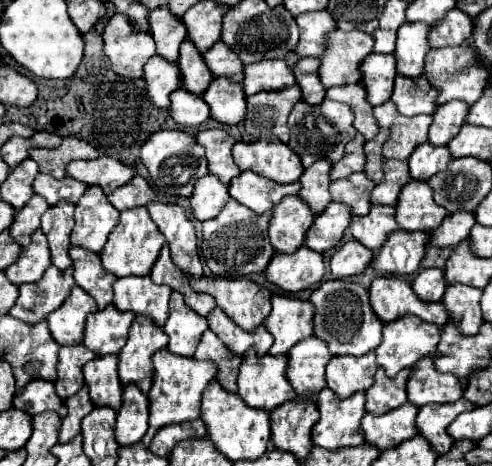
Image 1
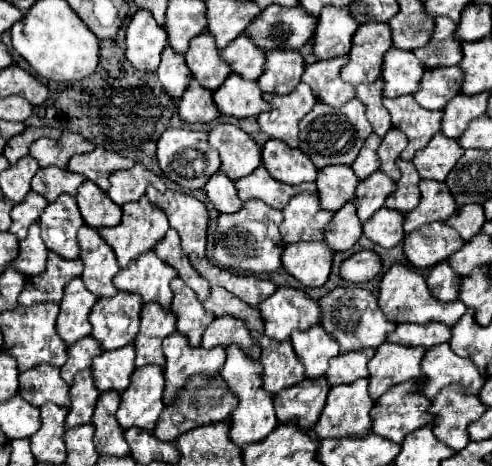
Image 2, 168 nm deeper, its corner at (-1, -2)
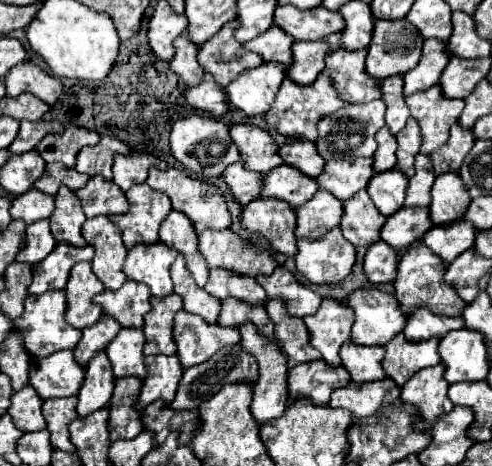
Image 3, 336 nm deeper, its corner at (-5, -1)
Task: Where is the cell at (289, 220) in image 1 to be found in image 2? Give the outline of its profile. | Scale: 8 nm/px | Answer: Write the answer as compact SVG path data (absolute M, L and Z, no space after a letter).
M317 194L293 196L283 208L281 238L285 244L323 240L323 230L331 218L331 212L325 212L317 206Z

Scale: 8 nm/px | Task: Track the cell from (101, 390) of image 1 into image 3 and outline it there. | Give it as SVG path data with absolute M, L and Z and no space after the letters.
M125 327L117 333L117 337L105 349L105 353L113 363L115 377L127 377L127 375L145 377L143 345L145 345L145 335L141 329Z

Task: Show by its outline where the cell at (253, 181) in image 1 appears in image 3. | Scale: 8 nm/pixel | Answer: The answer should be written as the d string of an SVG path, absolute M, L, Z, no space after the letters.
M291 165L275 167L263 175L263 197L279 197L293 207L301 207L319 191L317 181Z

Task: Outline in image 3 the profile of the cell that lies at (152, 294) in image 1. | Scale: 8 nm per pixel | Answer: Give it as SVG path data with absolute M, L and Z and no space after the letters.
M163 241L157 243L137 243L131 247L123 271L129 279L145 283L153 295L165 297L173 293L173 281L169 269L177 257L177 249L167 247Z

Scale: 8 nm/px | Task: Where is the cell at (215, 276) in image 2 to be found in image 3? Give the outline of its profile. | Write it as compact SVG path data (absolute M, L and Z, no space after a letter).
M231 229L203 231L199 235L199 251L209 267L225 267L249 277L255 277L257 273L271 275L277 267L277 261L267 249L243 239Z

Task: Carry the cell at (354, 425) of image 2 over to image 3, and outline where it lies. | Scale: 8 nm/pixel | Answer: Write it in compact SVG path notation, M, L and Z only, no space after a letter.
M393 379L369 381L369 383L349 383L333 391L329 405L343 407L353 413L353 419L359 421L363 417L375 415L375 411L383 405L395 403L401 395L401 387L393 383Z

